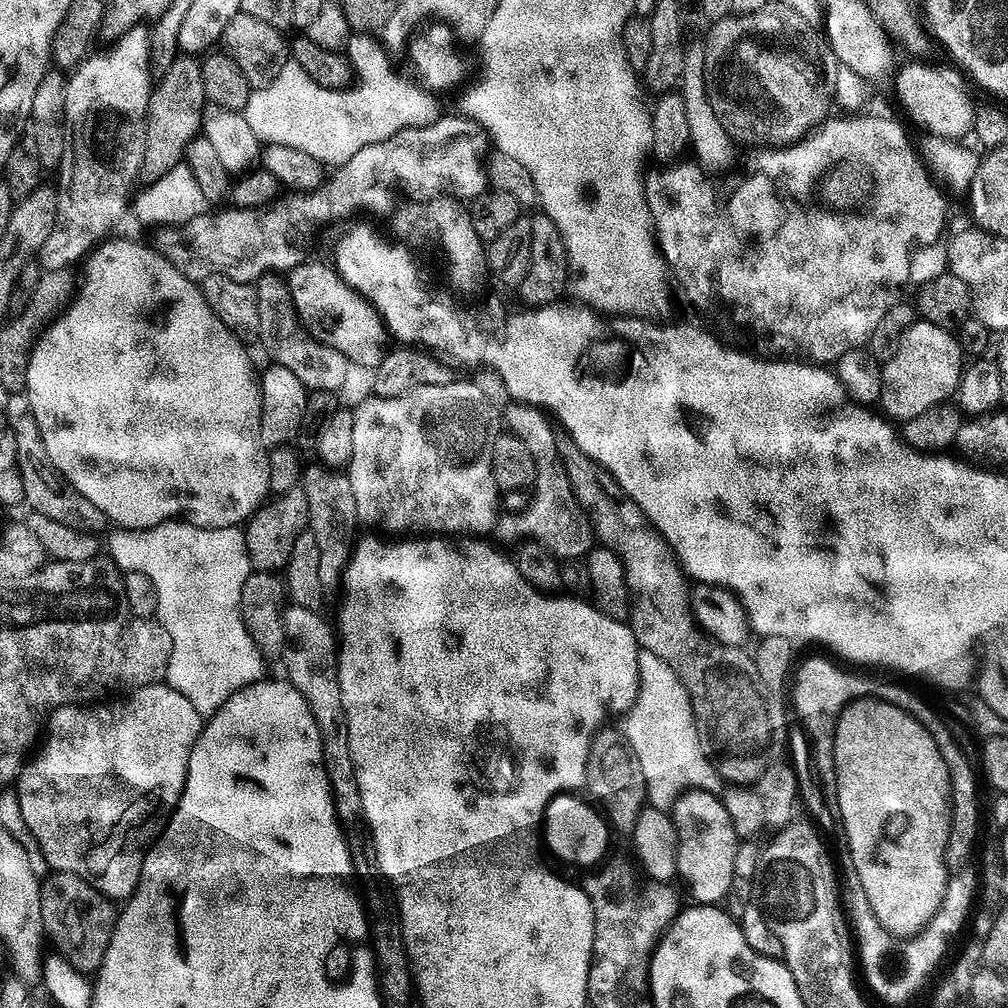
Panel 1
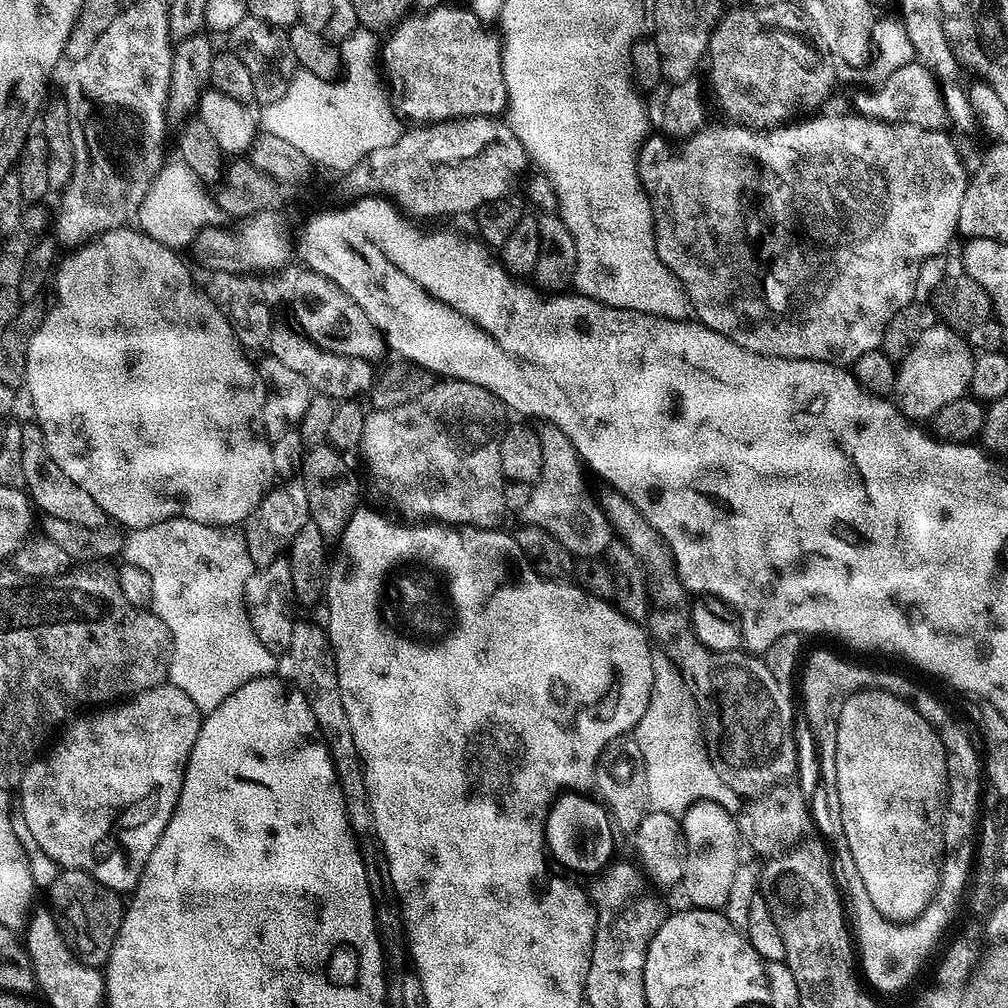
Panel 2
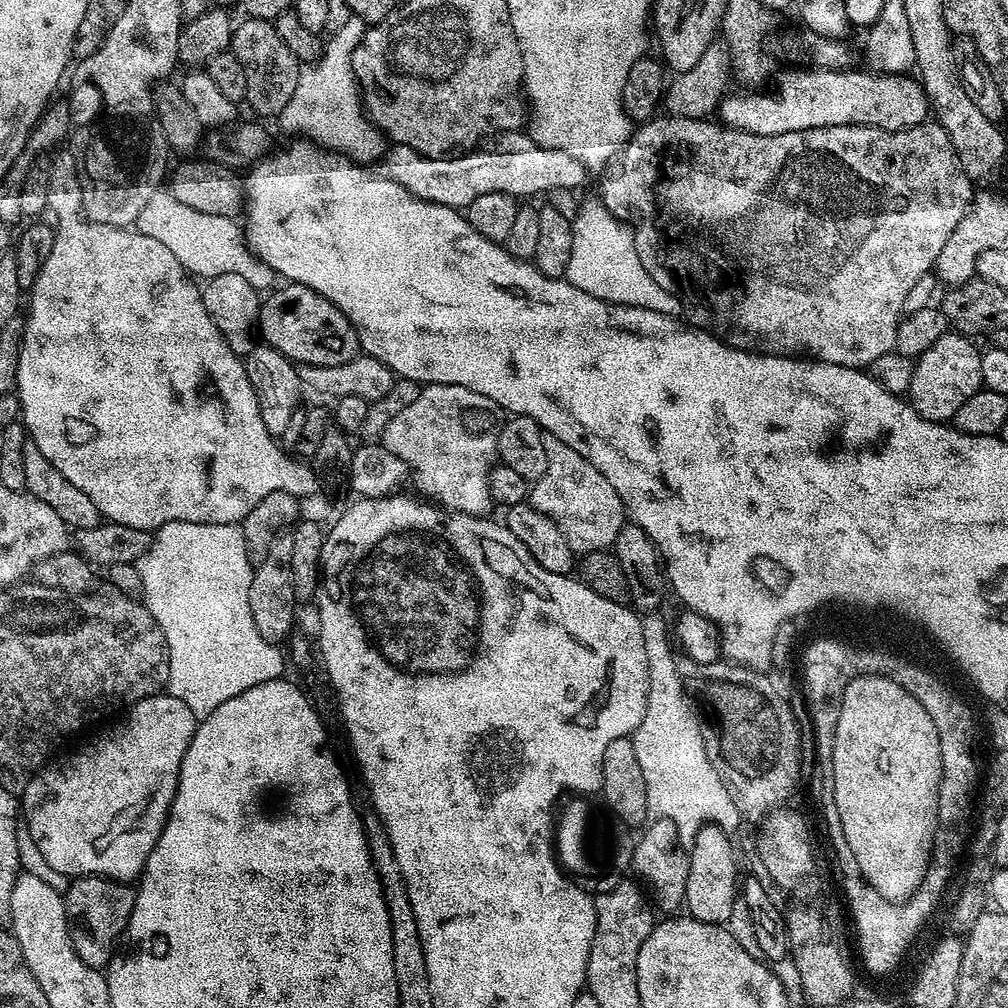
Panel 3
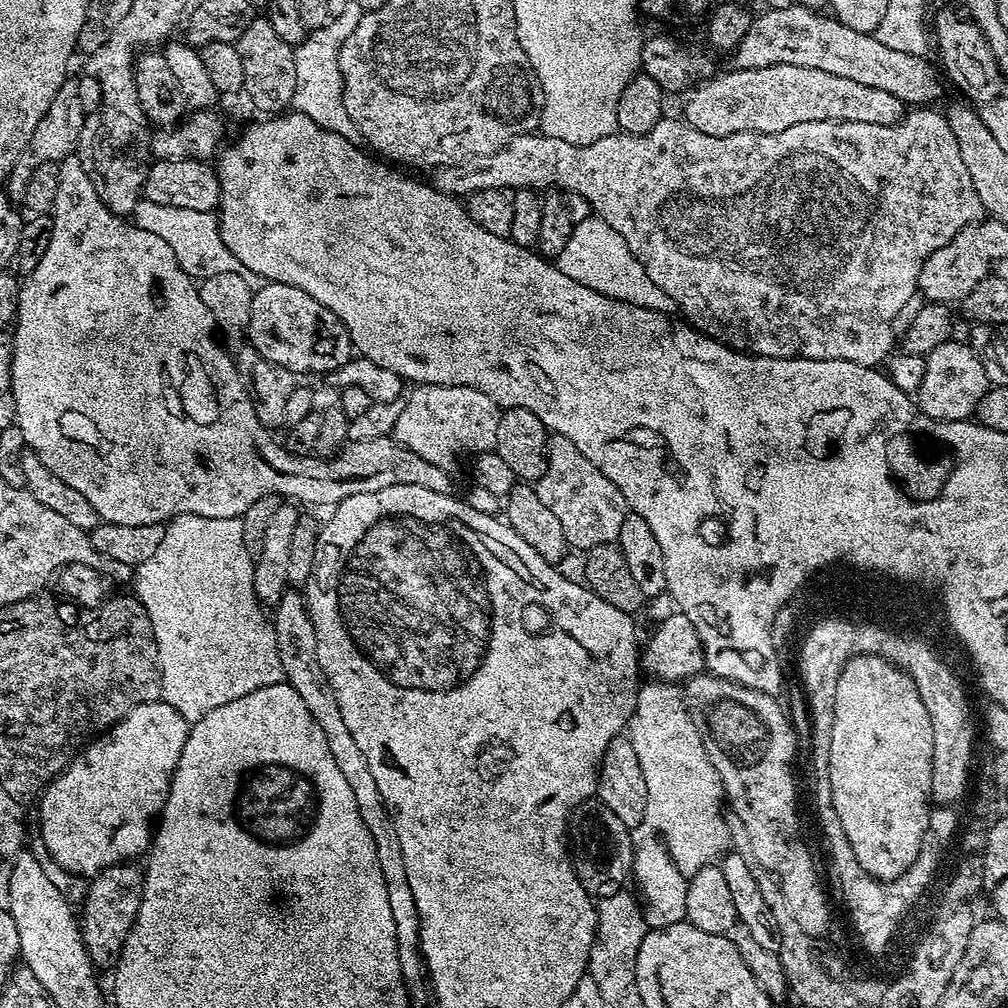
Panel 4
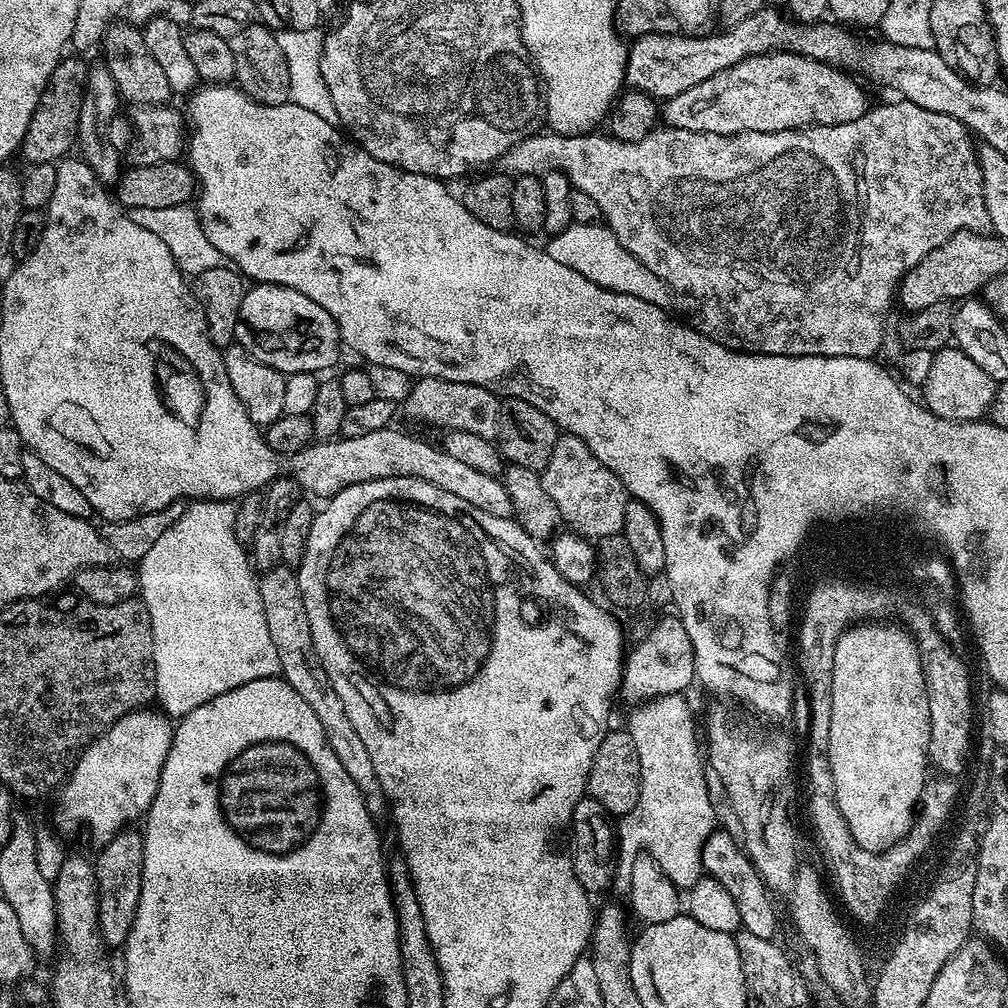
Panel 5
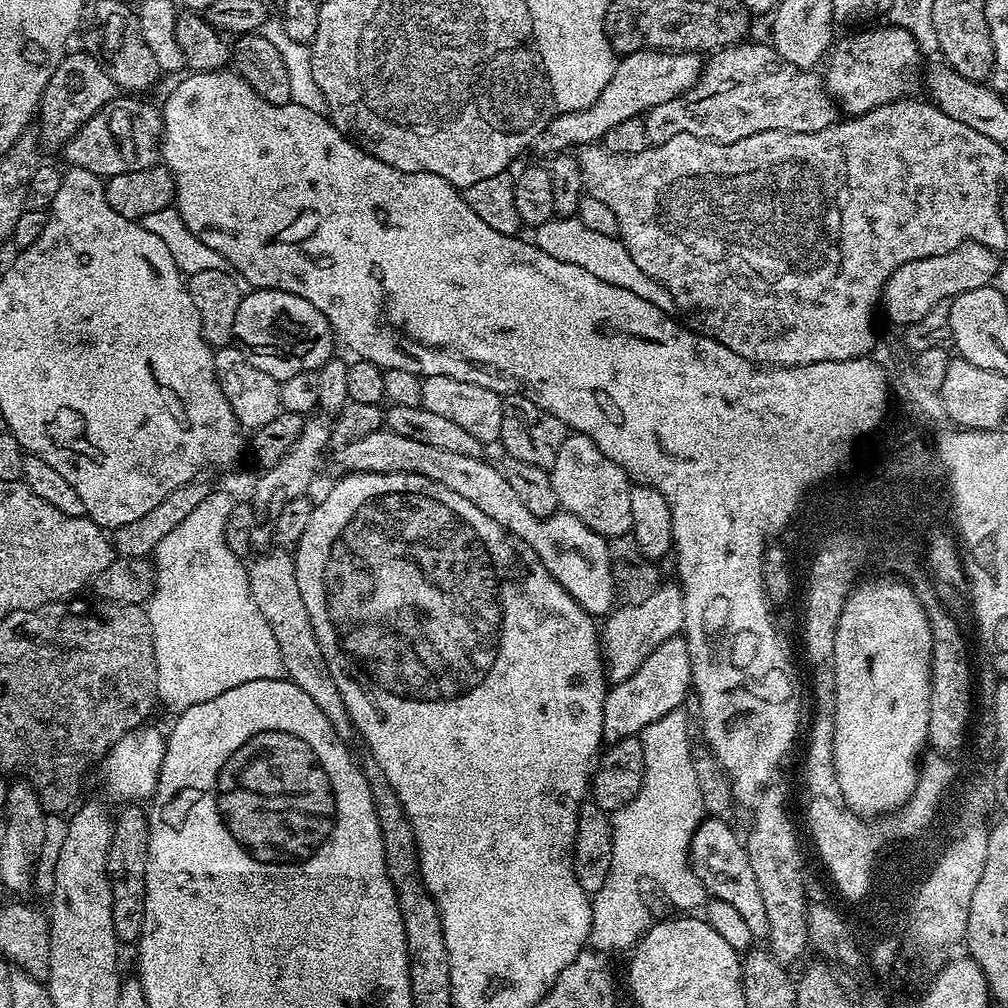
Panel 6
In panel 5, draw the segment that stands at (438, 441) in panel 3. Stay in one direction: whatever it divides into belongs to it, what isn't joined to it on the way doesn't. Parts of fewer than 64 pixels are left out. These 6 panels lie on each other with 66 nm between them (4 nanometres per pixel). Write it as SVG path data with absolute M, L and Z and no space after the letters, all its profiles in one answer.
M421 376L413 383L409 396L403 400L402 408L414 419L421 420L424 424L433 424L439 430L466 430L470 434L478 434L482 438L495 441L500 400L496 393L482 386Z

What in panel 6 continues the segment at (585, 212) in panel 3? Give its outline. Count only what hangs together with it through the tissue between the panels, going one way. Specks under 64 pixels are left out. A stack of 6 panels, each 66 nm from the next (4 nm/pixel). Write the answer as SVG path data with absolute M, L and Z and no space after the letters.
M553 218L547 220L542 227L535 229L534 243L550 258L558 258L558 262L570 262L570 266L582 266L594 278L602 278L602 282L610 282L610 286L622 286L622 290L630 290L630 294L638 294L638 298L646 298L646 302L654 302L658 310L672 314L677 311L672 295L658 282L654 282L642 271L634 258L624 249L624 241L616 236L598 234L584 226L577 218Z

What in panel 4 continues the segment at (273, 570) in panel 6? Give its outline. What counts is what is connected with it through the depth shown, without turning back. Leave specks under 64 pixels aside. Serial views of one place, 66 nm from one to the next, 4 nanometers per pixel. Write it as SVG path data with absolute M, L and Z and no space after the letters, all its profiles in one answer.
M286 590L280 600L274 606L271 613L270 623L274 630L274 638L278 642L278 658L282 658L282 670L284 680L306 702L306 710L310 710L314 722L322 726L322 734L326 734L326 742L330 746L330 754L334 754L334 763L338 770L342 770L342 775L346 778L346 783L350 786L350 791L354 794L354 802L358 802L358 815L362 817L362 822L366 830L370 830L370 838L374 838L374 850L378 850L378 866L382 866L382 878L386 878L386 894L390 898L390 914L394 914L394 926L396 927L396 937L398 938L398 966L402 970L404 986L408 990L408 995L413 1001L420 1000L426 996L426 969L424 967L424 956L420 952L420 919L418 918L418 906L414 906L414 894L410 894L410 882L406 882L406 862L402 862L402 846L398 842L398 834L394 830L392 816L388 813L388 807L384 805L382 794L378 794L378 782L374 782L374 777L370 775L370 766L366 762L366 757L362 755L362 750L358 750L358 742L354 742L353 735L350 734L346 721L342 719L342 710L338 710L338 702L334 698L334 690L322 670L322 665L318 662L318 640L314 638L314 622L308 613L308 605L305 604L303 595L296 590Z

